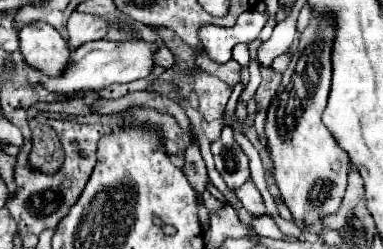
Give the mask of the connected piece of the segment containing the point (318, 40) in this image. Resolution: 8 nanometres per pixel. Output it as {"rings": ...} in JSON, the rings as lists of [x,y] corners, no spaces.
{"rings":[[[314,16],[308,28],[300,34],[294,58],[270,102],[266,116],[268,152],[274,162],[272,176],[292,218],[296,222],[304,222],[306,226],[314,222],[324,222],[328,214],[334,214],[340,208],[350,168],[348,154],[336,144],[330,130],[322,124],[322,112],[326,108],[332,76],[332,40],[332,20]]]}

